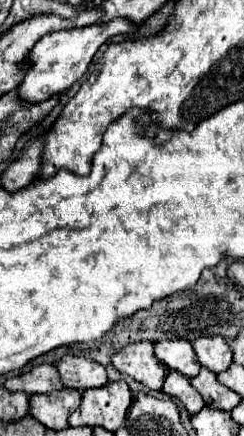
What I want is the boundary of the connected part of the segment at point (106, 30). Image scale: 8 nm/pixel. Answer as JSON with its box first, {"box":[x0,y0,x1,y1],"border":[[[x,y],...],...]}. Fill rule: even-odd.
{"box":[18,19,138,103],"border":[[[114,19],[114,21],[106,21],[106,23],[94,23],[82,29],[70,29],[70,31],[56,31],[50,35],[44,35],[34,49],[30,51],[30,59],[32,59],[32,67],[28,69],[22,85],[18,87],[18,93],[24,101],[28,103],[40,103],[56,93],[62,93],[66,89],[70,89],[88,69],[92,57],[96,55],[96,51],[114,35],[122,35],[122,33],[130,33],[136,31],[138,25],[134,21],[128,19]]]}

